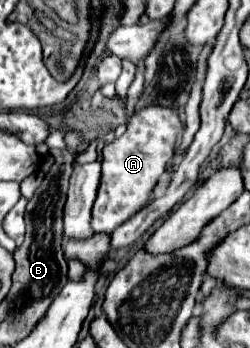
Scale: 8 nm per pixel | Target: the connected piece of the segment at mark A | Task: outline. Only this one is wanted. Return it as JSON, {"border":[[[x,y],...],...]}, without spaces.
{"border":[[[145,107],[131,117],[127,131],[119,139],[103,147],[101,183],[93,205],[93,221],[91,221],[95,233],[109,235],[115,227],[123,225],[139,209],[151,203],[151,193],[175,155],[175,141],[181,127],[183,123],[173,109]]]}

